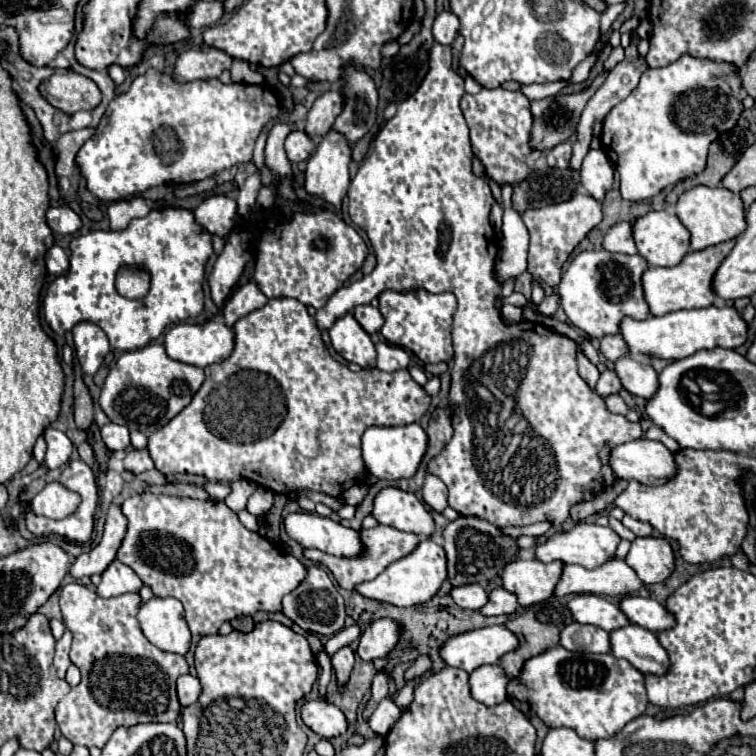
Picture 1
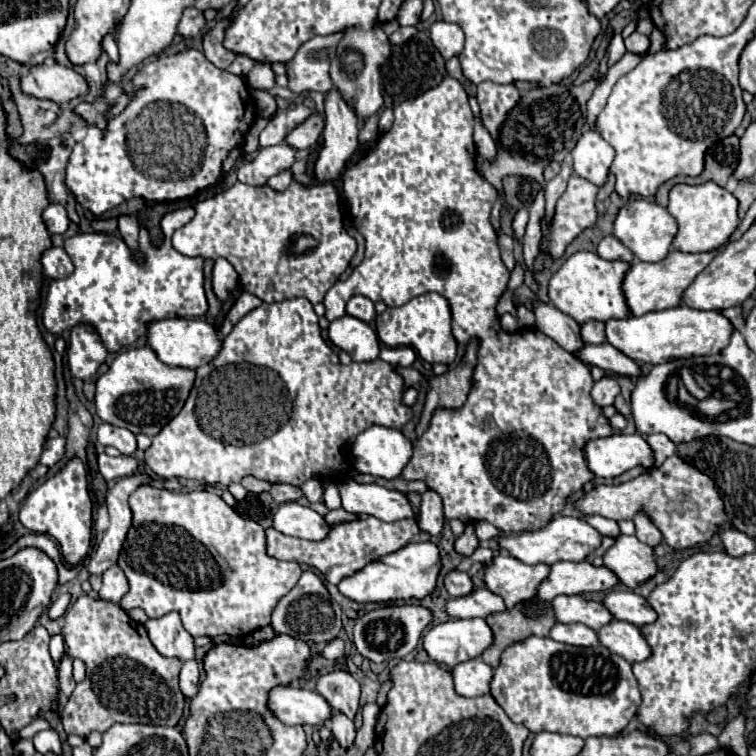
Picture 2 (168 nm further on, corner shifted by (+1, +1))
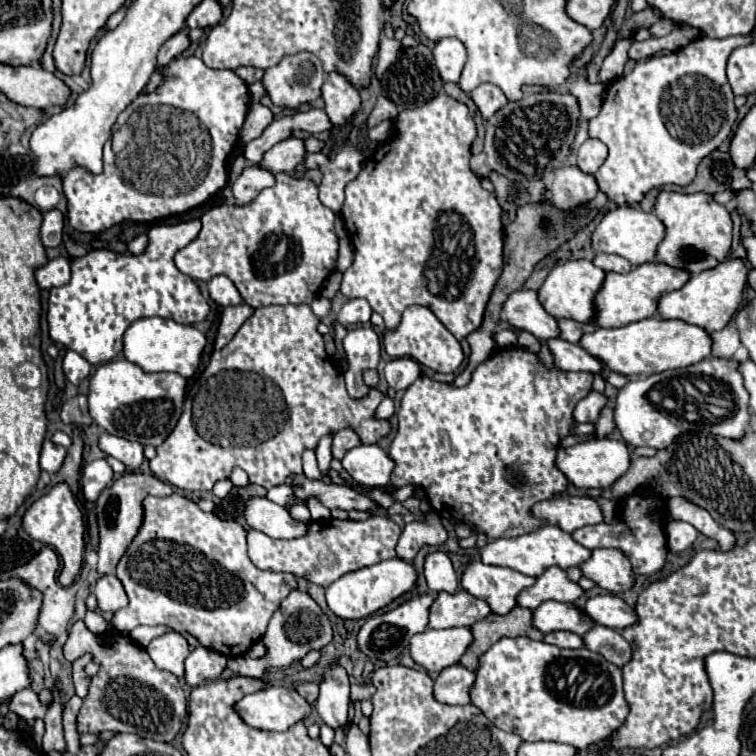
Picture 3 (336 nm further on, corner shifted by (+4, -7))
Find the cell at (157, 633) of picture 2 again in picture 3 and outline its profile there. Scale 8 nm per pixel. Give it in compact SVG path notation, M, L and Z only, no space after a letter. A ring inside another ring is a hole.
M170 630L162 636L156 636L146 646L146 652L150 654L152 662L160 670L168 670L168 672L176 674L178 678L184 676L184 660L190 654L190 648L188 648L188 642L182 634Z

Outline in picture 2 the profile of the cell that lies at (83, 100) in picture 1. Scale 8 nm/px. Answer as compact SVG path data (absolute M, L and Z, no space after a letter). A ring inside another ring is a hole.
M37 64L21 74L21 90L33 98L47 98L57 104L85 96L89 86L81 74L59 64Z

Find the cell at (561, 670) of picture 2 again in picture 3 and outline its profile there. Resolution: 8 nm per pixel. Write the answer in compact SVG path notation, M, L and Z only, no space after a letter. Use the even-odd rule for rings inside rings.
M502 638L486 654L482 654L470 698L472 704L478 706L500 730L518 734L526 742L554 740L570 744L578 750L586 750L610 738L624 724L630 710L622 690L622 670L618 666L588 648L562 650L530 638Z

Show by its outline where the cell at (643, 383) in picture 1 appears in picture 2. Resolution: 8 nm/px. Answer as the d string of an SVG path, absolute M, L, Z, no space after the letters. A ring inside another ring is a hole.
M583 344L583 348L579 348L575 352L575 358L579 358L581 362L589 364L589 366L599 366L607 372L615 372L615 374L625 374L625 376L639 376L639 366L635 360L629 360L623 352L617 352L617 348L613 348L611 344Z

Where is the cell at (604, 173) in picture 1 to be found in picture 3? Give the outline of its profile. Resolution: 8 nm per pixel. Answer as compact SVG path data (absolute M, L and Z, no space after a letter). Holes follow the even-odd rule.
M588 138L578 150L578 168L584 174L596 174L608 156L606 146L600 140Z

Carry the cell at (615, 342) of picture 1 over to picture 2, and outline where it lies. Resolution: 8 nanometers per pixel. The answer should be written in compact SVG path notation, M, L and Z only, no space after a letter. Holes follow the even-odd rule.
M589 320L581 324L581 340L585 344L601 344L605 340L605 324L599 320Z

